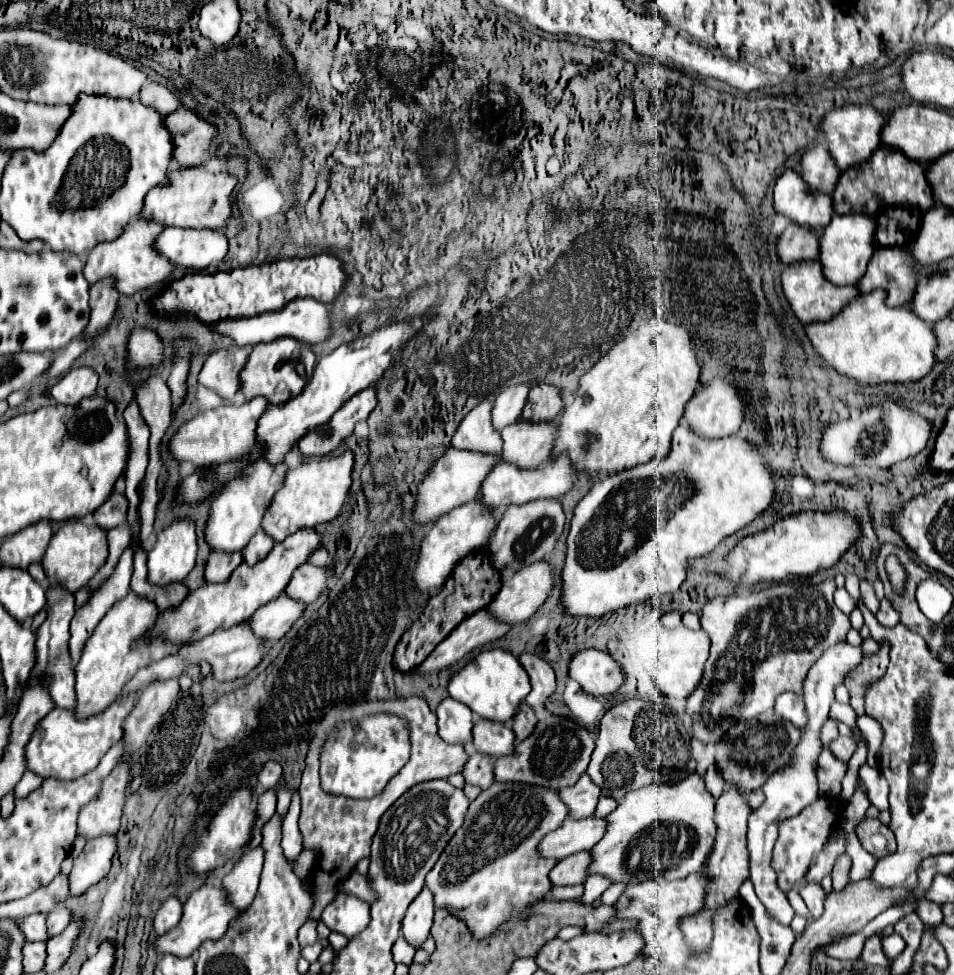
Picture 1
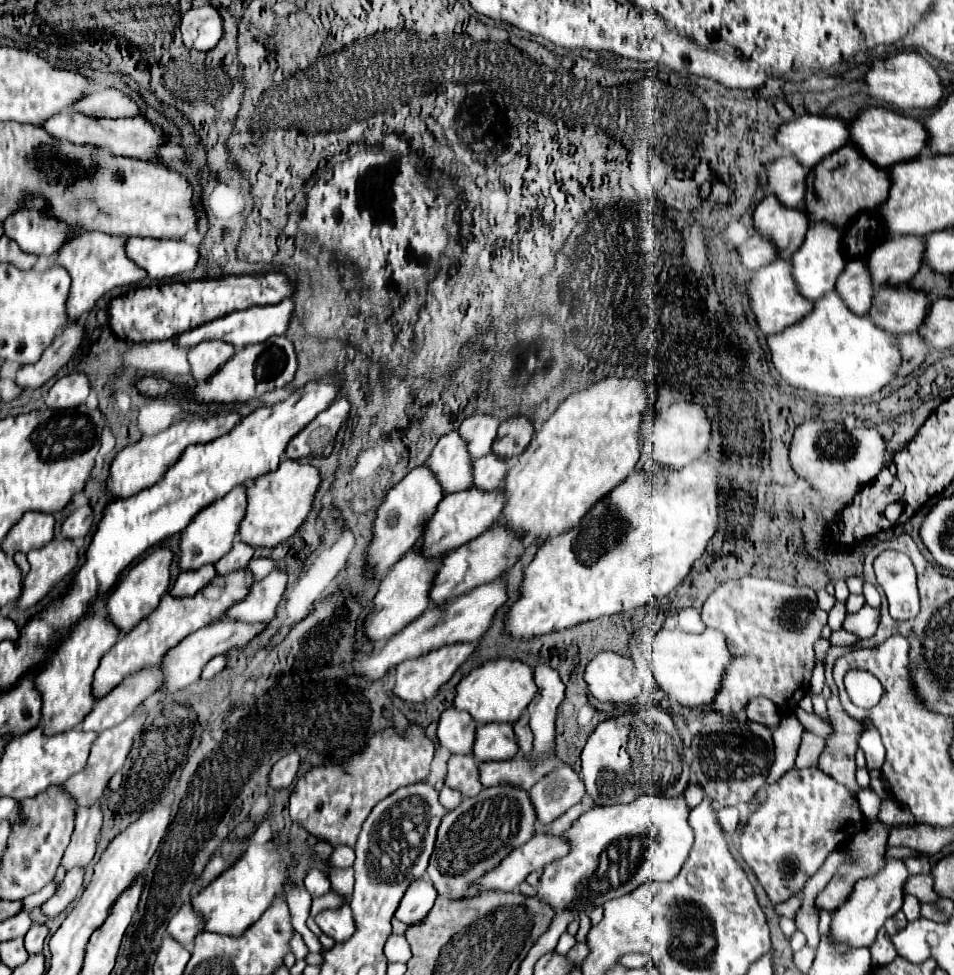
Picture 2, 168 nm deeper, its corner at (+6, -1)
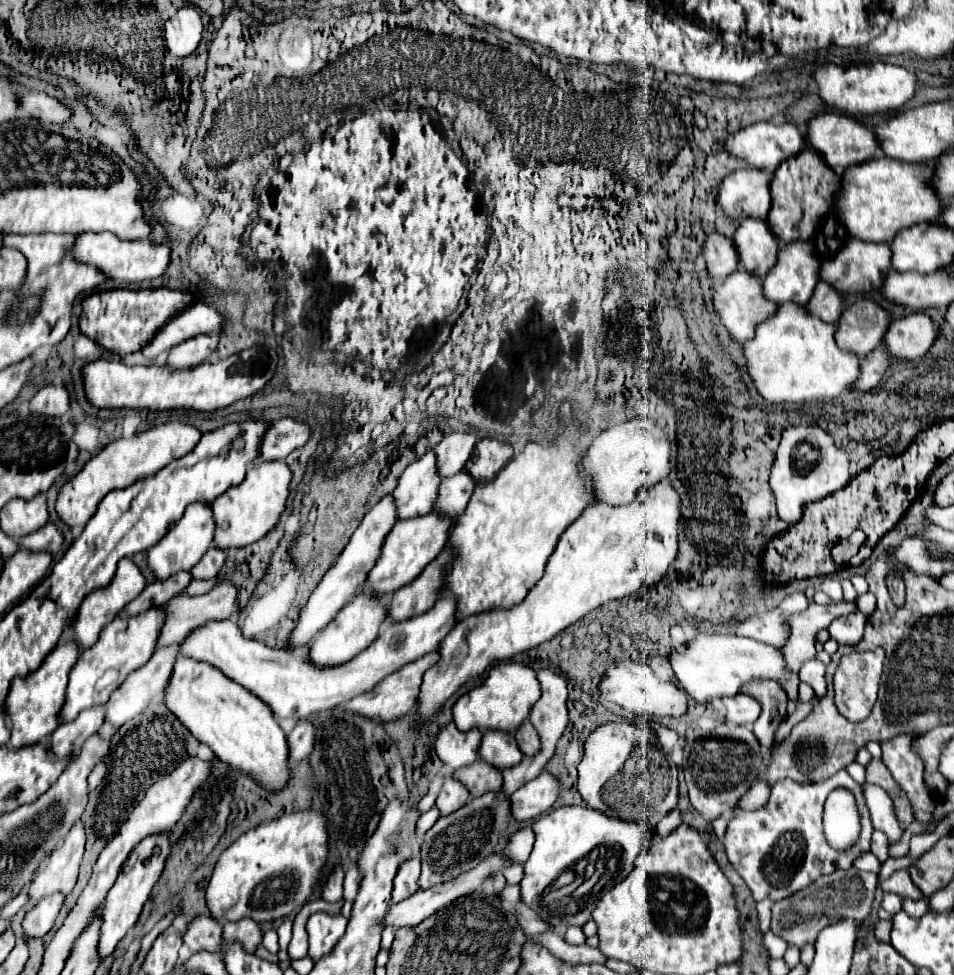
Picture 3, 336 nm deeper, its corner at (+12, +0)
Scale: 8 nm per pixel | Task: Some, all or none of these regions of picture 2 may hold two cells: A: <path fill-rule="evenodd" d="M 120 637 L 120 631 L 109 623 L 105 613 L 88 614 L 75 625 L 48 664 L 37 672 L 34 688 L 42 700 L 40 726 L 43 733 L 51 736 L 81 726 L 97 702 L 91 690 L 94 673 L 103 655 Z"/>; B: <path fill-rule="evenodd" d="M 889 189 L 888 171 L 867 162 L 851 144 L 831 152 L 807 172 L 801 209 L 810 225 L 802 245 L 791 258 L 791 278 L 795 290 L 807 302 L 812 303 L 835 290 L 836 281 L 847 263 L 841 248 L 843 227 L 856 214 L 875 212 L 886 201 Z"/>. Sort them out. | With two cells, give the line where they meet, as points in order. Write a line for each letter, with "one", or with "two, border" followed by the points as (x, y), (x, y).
A: one
B: two, border (810, 225), (823, 221), (837, 227), (841, 231)

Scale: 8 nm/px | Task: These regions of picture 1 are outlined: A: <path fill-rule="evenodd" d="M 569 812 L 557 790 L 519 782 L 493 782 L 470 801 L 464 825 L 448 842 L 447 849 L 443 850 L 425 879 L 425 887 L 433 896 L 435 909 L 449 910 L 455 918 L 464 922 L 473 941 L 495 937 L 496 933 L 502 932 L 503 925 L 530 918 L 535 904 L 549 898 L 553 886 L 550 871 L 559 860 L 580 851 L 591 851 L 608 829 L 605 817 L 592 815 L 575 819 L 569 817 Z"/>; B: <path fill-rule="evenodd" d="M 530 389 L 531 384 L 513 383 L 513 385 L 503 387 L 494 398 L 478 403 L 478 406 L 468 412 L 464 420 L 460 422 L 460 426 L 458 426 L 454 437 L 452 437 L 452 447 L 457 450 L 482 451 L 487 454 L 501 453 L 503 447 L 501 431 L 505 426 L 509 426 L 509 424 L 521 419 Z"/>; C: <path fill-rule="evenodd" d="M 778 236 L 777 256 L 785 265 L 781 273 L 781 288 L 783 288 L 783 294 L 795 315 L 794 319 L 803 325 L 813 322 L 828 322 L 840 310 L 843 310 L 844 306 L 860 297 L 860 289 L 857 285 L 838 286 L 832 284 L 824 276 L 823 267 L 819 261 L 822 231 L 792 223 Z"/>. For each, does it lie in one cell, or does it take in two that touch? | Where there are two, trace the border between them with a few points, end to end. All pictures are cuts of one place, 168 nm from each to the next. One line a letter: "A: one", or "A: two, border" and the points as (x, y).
A: two, border (569, 817), (539, 842), (538, 849), (546, 856), (554, 857), (558, 861)
B: two, border (493, 398), (491, 419), (494, 426), (501, 430)
C: two, border (818, 260), (801, 259), (785, 265)

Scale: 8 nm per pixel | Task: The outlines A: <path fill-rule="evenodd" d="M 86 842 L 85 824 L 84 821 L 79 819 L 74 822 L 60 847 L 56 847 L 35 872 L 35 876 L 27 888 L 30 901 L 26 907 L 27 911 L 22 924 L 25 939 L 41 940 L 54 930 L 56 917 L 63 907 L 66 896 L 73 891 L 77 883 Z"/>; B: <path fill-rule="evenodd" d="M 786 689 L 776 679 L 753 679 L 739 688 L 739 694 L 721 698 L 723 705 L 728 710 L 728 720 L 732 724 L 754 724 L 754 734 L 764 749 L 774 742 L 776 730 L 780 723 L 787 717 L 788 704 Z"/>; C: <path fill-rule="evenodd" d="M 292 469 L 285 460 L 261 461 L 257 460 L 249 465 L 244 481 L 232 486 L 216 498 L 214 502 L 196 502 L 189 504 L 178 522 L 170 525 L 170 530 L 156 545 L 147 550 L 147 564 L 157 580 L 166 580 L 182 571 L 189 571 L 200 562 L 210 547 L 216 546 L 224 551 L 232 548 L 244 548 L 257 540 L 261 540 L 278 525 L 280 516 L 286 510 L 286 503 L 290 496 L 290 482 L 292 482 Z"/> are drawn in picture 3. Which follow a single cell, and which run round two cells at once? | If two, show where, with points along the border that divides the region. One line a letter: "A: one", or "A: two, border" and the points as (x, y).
A: two, border (66, 895), (62, 892), (50, 893), (42, 897), (27, 910)
B: two, border (739, 693), (749, 694), (759, 704), (760, 713), (754, 723)
C: two, border (211, 502), (212, 519), (215, 523), (212, 537), (213, 544)

